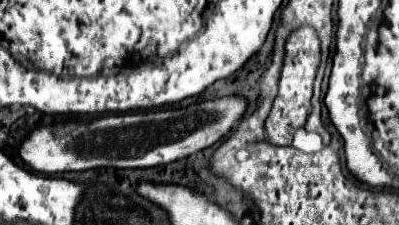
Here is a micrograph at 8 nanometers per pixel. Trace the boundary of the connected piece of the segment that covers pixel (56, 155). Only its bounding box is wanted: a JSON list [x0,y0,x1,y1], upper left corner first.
[19,95,247,175]

